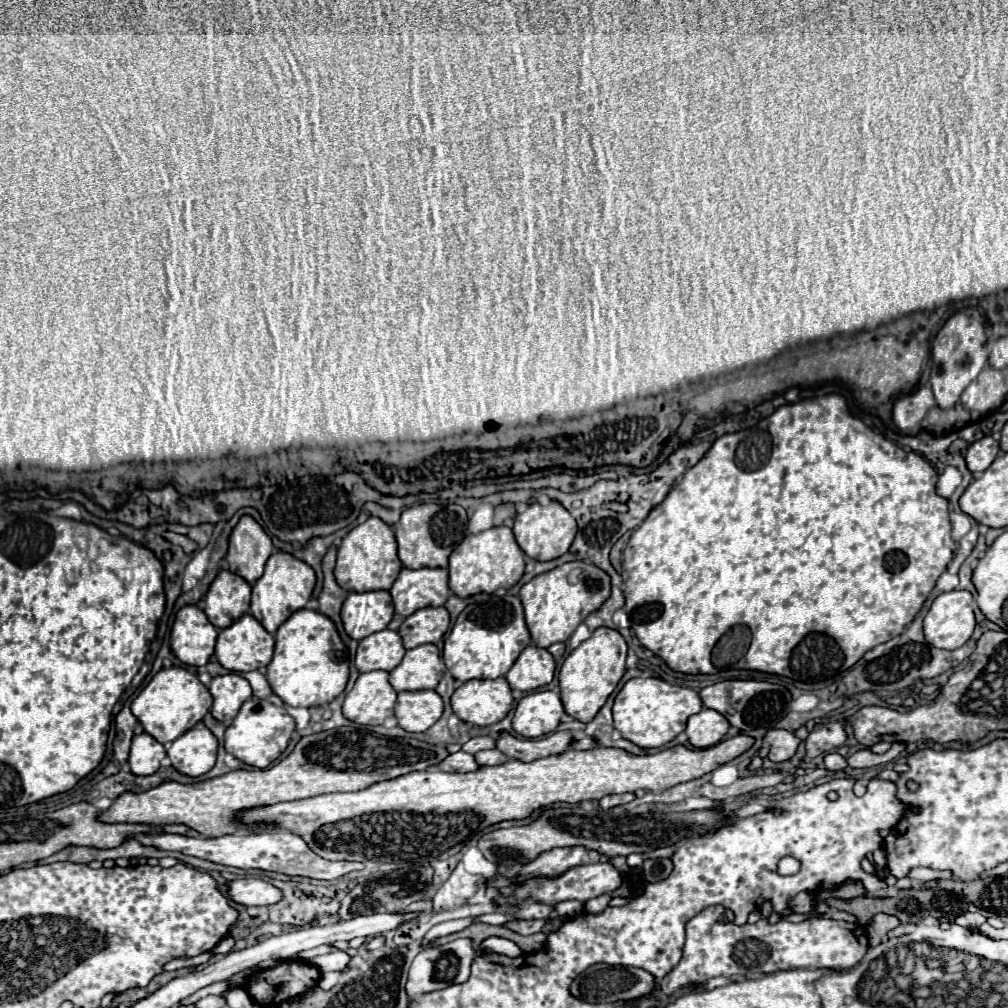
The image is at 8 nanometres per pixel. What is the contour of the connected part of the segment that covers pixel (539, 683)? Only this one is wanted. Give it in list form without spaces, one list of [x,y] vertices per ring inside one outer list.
[[[529,645],[513,663],[505,679],[509,681],[511,689],[527,693],[549,685],[553,681],[553,675],[555,675],[555,659],[551,657],[551,653],[547,649]]]

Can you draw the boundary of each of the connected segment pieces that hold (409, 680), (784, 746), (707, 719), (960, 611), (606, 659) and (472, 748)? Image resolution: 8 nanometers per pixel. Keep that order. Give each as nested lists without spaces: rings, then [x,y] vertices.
[[[435,645],[409,649],[403,661],[389,673],[389,683],[397,693],[435,689],[443,677],[443,661]]]
[[[771,729],[765,737],[771,745],[769,749],[769,759],[773,763],[783,763],[783,761],[789,761],[795,753],[797,753],[797,745],[799,745],[799,739],[795,737],[795,733],[789,733],[789,731],[783,731],[783,729]]]
[[[703,707],[699,713],[689,717],[685,733],[693,747],[707,749],[707,747],[717,745],[725,737],[727,729],[729,729],[729,723],[723,715],[719,715],[713,709]]]
[[[969,591],[941,593],[923,621],[925,639],[939,649],[959,649],[969,641],[973,629],[975,613]]]
[[[599,627],[587,641],[583,641],[575,651],[571,651],[559,671],[559,687],[565,713],[569,713],[573,719],[581,723],[593,721],[599,709],[605,705],[607,697],[615,691],[617,683],[625,675],[625,657],[625,639],[619,631],[609,627]]]
[[[473,737],[463,745],[465,753],[477,753],[481,749],[495,749],[495,739],[491,739],[491,737]]]

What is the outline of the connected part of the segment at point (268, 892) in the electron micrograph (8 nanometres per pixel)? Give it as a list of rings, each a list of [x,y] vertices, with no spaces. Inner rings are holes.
[[[263,879],[229,881],[229,897],[241,905],[275,905],[283,899],[283,891]]]

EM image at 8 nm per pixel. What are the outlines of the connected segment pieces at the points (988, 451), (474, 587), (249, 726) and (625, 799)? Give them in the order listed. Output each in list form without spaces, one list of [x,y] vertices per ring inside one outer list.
[[[983,437],[979,441],[975,441],[965,455],[967,461],[967,469],[971,473],[983,473],[999,455],[999,443],[993,437]]]
[[[505,525],[487,529],[479,535],[467,535],[449,557],[449,587],[457,597],[471,597],[477,593],[495,593],[497,589],[511,589],[525,569],[525,553],[519,549],[513,531]]]
[[[251,697],[243,703],[241,711],[225,731],[225,751],[255,769],[267,769],[287,749],[293,731],[295,721],[283,707],[275,707],[267,699]]]
[[[625,793],[625,795],[607,795],[603,797],[599,803],[603,809],[613,809],[613,807],[619,807],[619,805],[627,805],[635,799],[633,793]]]

